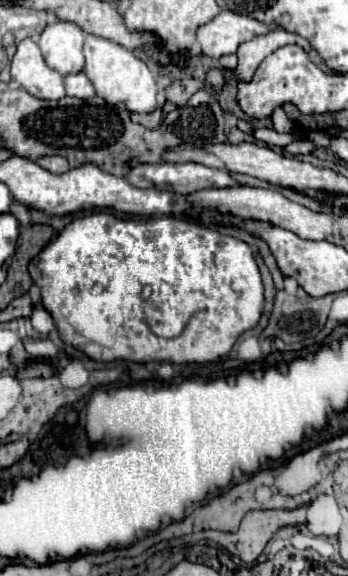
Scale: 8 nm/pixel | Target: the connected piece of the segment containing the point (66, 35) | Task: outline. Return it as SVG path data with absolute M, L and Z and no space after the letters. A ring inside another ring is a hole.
M56 22L46 26L38 46L46 64L62 76L82 72L84 54L82 54L84 34L74 22Z

